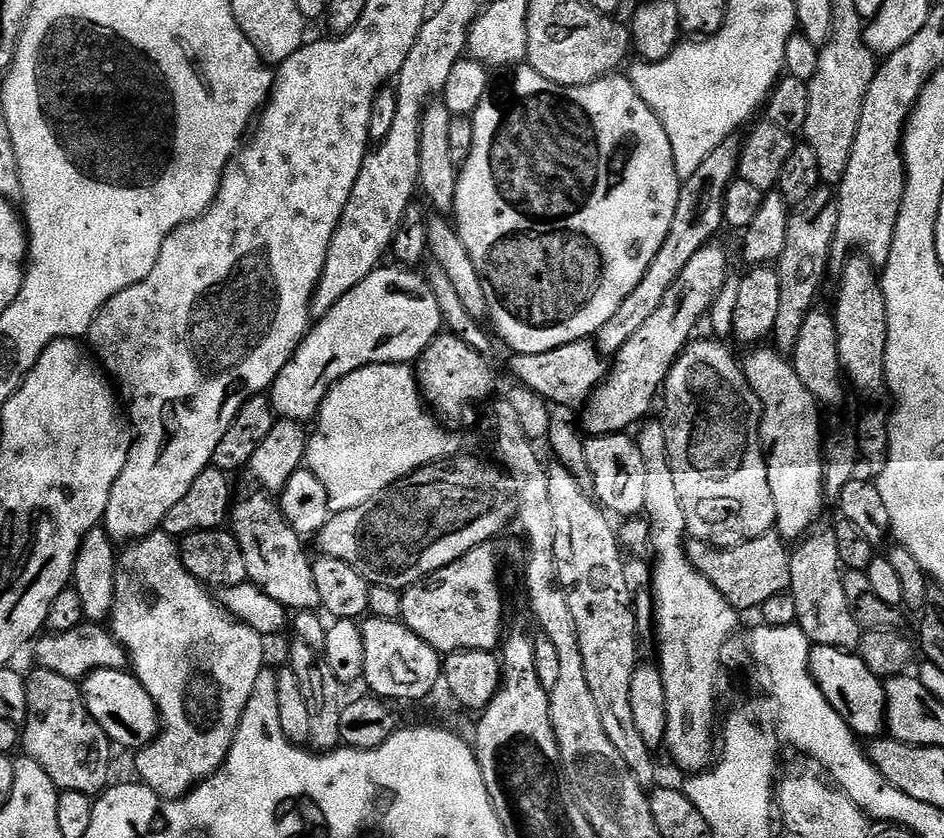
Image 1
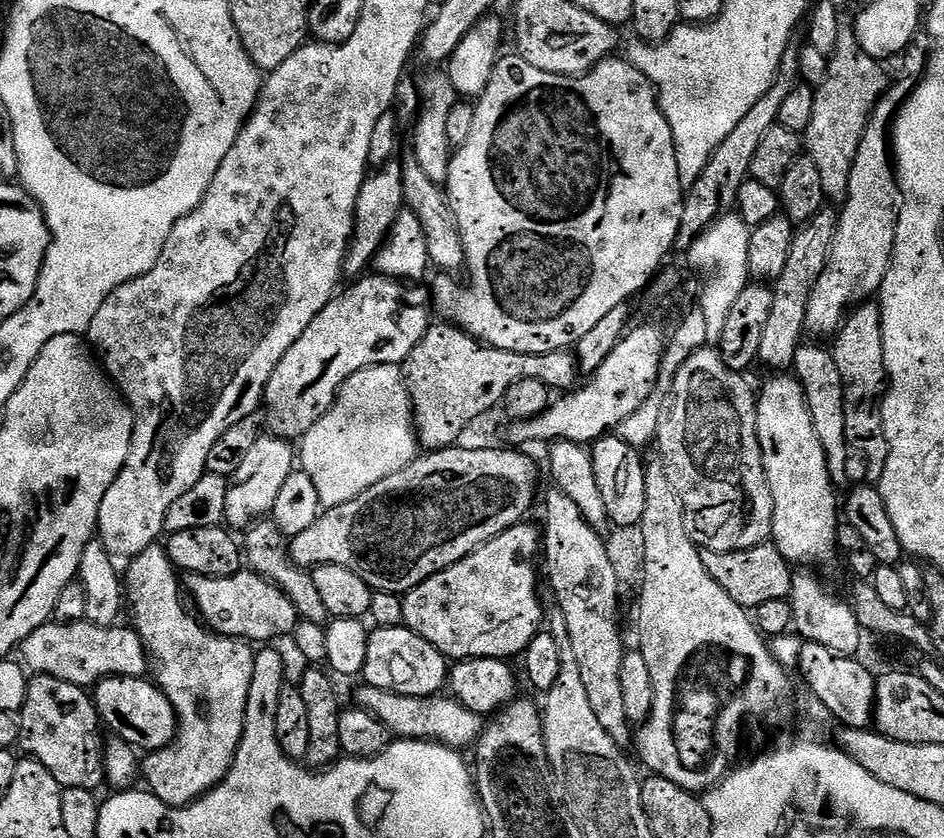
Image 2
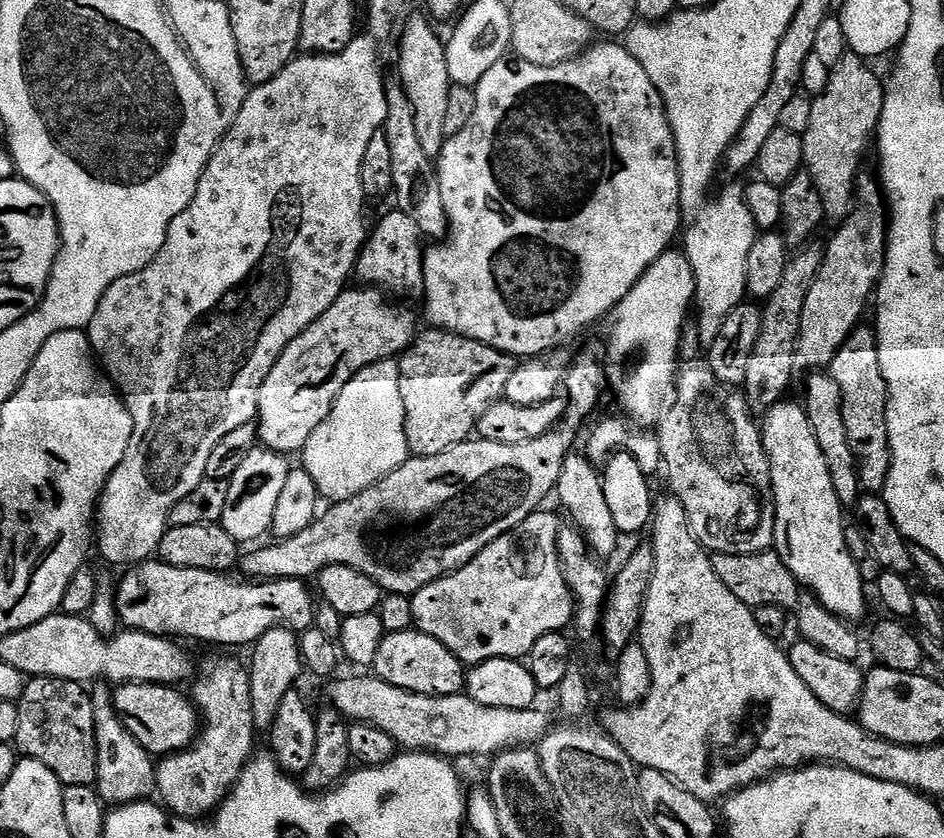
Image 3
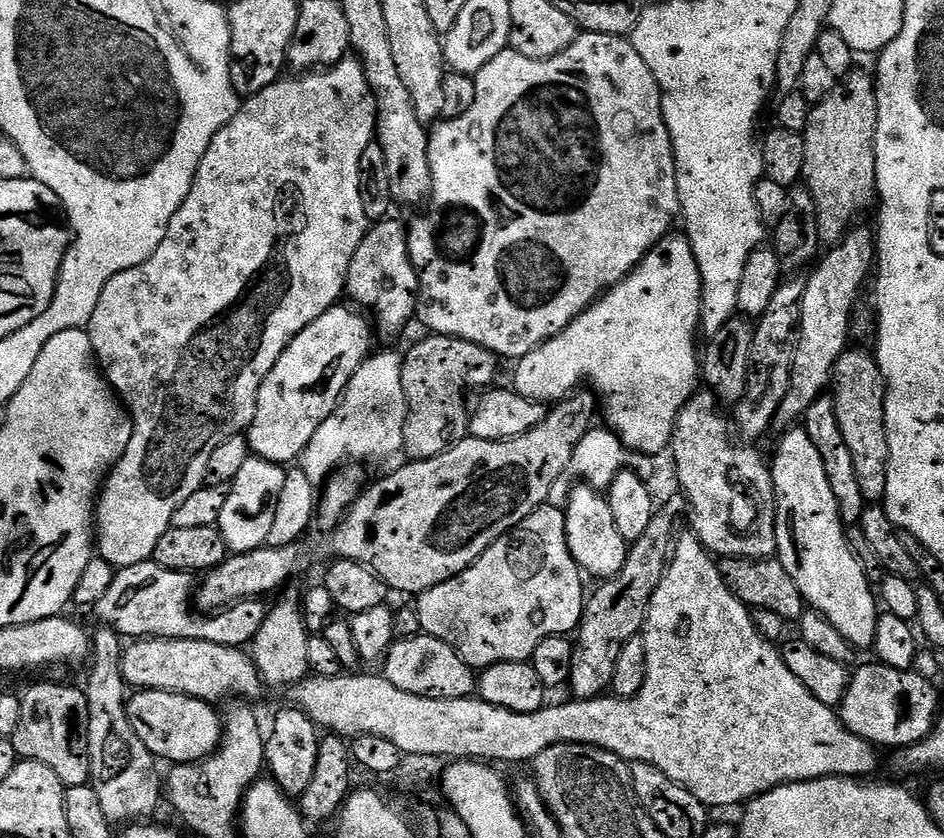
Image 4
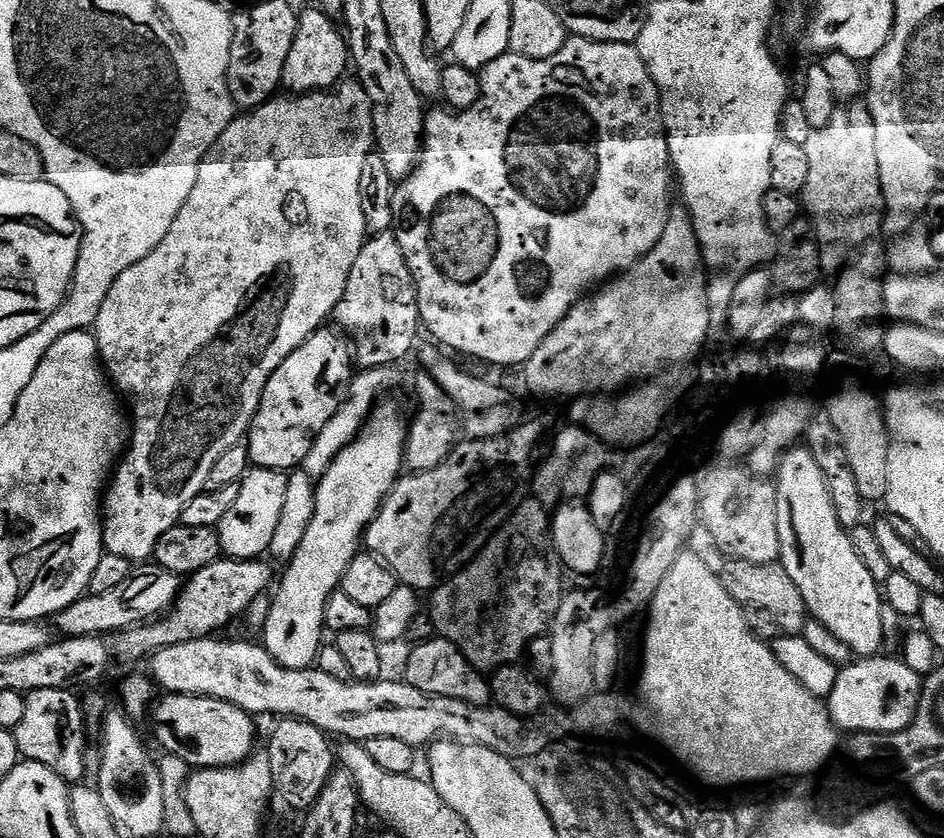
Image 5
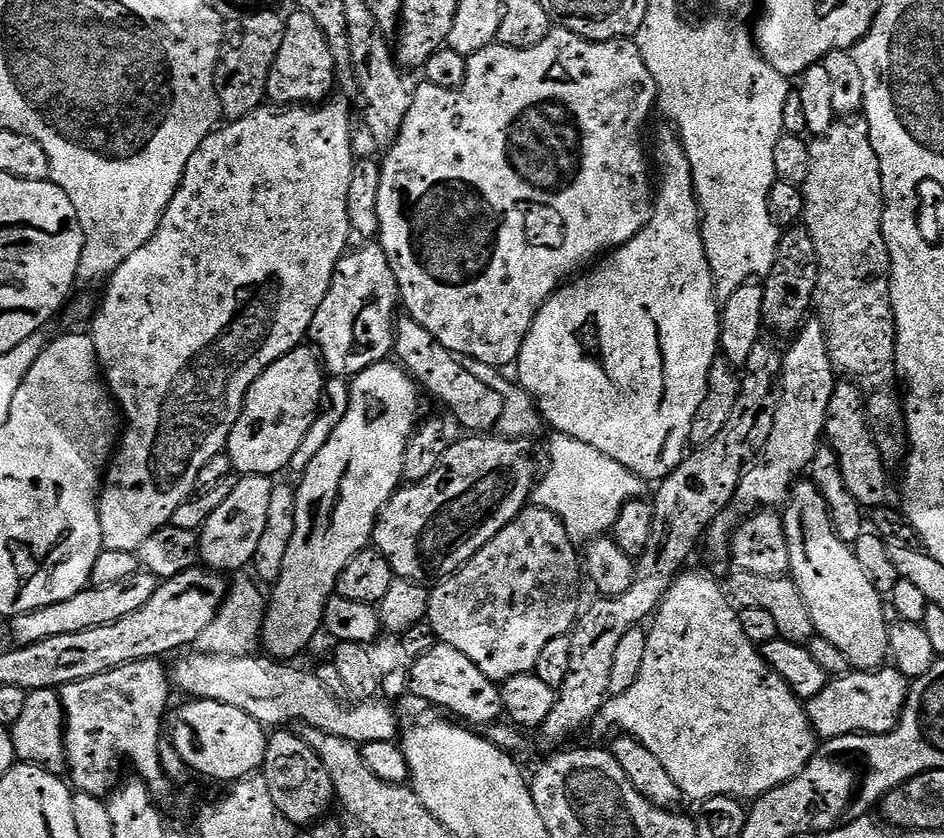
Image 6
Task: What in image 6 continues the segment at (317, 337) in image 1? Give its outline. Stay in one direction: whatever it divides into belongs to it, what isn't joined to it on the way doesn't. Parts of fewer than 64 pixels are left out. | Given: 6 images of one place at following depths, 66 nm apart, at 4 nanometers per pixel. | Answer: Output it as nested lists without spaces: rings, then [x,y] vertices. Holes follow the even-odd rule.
[[[307,347],[293,348],[275,360],[250,386],[226,449],[237,473],[275,477],[275,472],[282,471],[299,454],[304,439],[311,434],[324,396],[326,369],[319,355]]]

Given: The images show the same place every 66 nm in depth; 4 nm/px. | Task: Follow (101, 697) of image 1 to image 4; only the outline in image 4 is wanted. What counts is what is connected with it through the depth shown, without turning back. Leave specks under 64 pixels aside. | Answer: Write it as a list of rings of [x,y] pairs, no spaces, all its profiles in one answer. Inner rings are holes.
[[[136,690],[128,698],[128,717],[130,726],[134,726],[134,734],[142,738],[142,746],[146,746],[146,750],[150,750],[161,761],[169,760],[172,766],[197,764],[220,747],[224,739],[224,721],[221,713],[212,708],[215,707],[209,701],[162,690]]]

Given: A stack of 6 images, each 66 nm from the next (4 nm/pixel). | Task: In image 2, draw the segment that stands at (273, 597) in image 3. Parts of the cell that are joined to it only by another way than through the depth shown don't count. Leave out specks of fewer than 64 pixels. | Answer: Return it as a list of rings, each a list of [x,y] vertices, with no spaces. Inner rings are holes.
[[[241,570],[232,576],[189,575],[186,592],[194,608],[196,603],[199,619],[213,632],[220,636],[235,636],[237,640],[247,640],[256,646],[276,642],[272,640],[279,636],[291,637],[301,622],[296,606],[287,594],[251,570]]]

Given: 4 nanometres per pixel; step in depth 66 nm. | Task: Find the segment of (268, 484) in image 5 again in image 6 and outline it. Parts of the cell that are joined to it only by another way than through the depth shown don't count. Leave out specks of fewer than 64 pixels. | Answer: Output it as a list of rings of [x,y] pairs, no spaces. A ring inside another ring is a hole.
[[[241,475],[236,481],[230,498],[210,514],[210,518],[199,529],[200,559],[207,567],[231,574],[235,568],[244,568],[256,559],[258,542],[266,531],[266,518],[270,518],[270,498],[273,481],[267,476]]]

